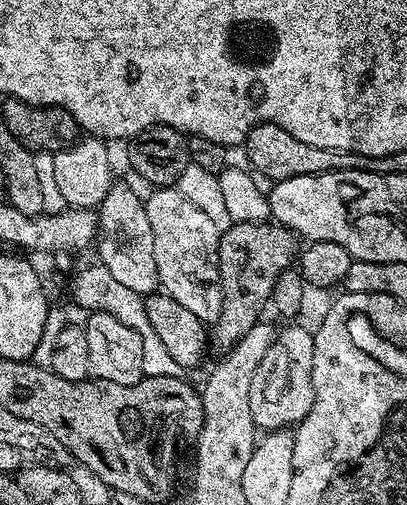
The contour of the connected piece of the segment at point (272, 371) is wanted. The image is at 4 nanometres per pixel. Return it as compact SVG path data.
M288 324L276 335L274 344L266 348L254 380L250 380L250 416L257 428L264 432L288 430L295 427L310 412L314 404L314 368L313 331L303 330L297 324Z

